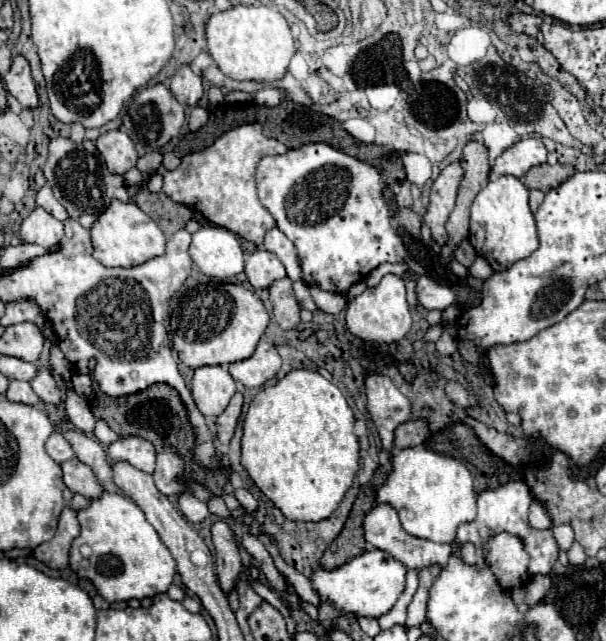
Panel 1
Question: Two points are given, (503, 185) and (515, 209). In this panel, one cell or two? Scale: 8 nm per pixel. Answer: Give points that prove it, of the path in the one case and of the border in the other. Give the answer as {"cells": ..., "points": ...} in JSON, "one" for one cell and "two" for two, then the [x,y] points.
{"cells":"one","points":[[515,197]]}

